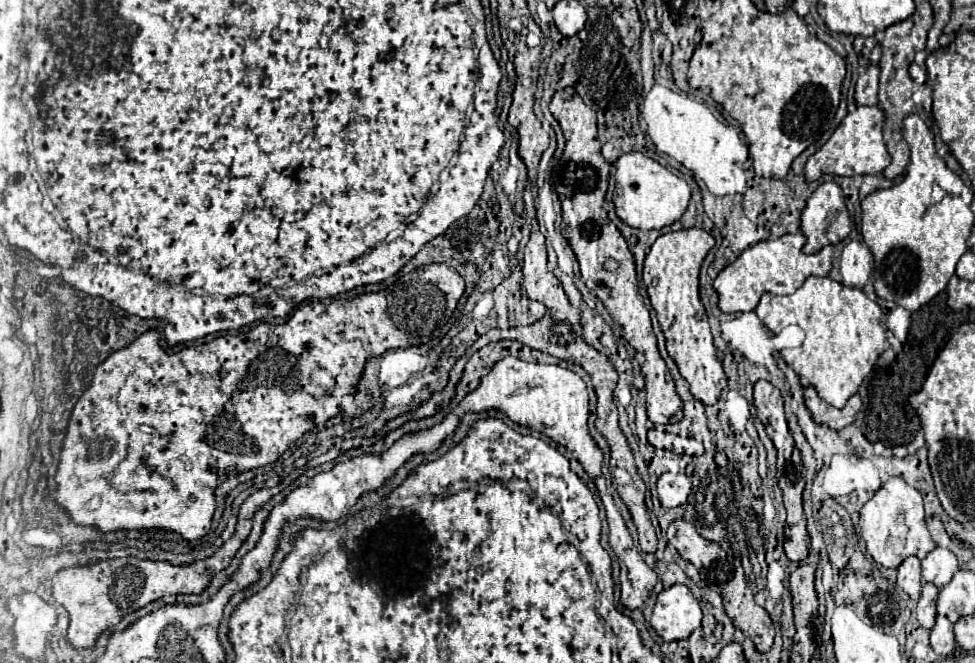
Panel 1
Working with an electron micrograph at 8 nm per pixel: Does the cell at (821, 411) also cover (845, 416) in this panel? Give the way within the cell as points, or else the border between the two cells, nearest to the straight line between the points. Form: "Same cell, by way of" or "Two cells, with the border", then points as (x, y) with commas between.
Same cell, by way of (832, 415)

